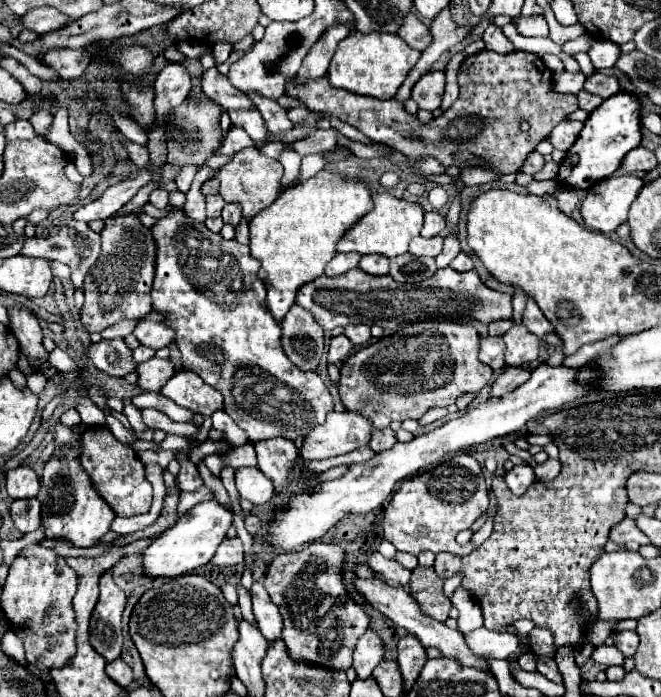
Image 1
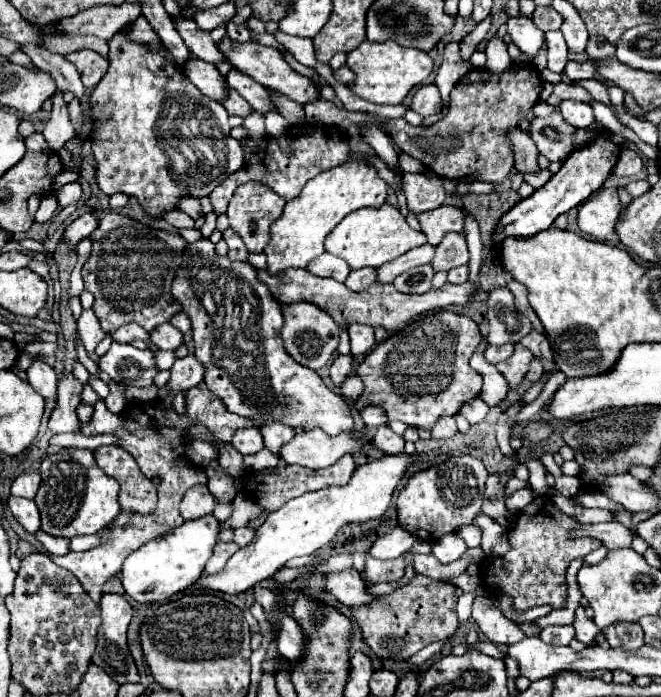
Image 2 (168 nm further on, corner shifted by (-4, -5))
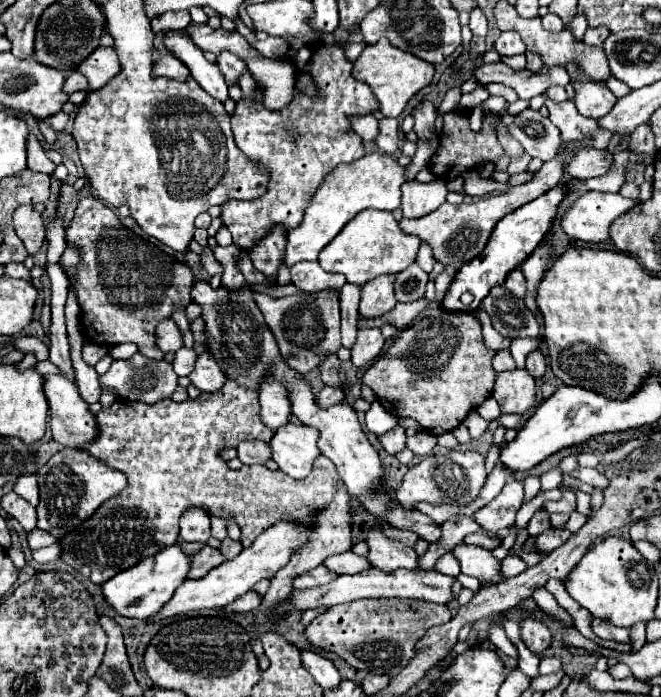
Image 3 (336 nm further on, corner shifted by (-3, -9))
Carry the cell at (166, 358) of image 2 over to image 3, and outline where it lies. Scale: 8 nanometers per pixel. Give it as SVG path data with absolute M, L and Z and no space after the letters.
M181 347L177 353L175 353L175 359L173 359L173 369L177 375L189 375L193 371L193 363L195 363L195 351L193 349L185 349Z

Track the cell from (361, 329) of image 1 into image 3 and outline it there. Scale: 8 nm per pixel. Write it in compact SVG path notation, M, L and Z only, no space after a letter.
M361 329L357 333L357 341L351 347L351 361L355 367L369 365L375 361L385 347L385 339L379 329Z

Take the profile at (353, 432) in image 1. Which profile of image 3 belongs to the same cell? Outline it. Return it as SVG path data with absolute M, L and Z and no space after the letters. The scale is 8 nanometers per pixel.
M293 425L279 429L271 445L271 457L277 461L279 469L293 479L303 479L311 473L315 459L321 455L317 447L317 431L307 425Z

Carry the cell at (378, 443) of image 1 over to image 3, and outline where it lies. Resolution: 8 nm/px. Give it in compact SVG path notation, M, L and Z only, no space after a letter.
M397 425L395 429L391 429L391 431L387 431L385 435L381 435L381 437L379 437L379 443L381 443L381 447L383 447L387 453L391 453L391 455L403 451L403 449L405 449L405 429Z

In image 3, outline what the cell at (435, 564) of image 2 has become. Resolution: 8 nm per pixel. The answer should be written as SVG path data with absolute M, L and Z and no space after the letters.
M369 531L367 535L367 543L369 543L369 563L379 567L381 571L395 571L395 569L419 569L417 567L417 553L397 541L387 539L383 533L379 531Z

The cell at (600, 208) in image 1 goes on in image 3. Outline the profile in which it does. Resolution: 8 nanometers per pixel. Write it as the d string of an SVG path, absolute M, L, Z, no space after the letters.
M589 191L581 195L575 205L563 215L563 231L585 243L603 243L609 239L609 225L631 209L635 201L613 193Z

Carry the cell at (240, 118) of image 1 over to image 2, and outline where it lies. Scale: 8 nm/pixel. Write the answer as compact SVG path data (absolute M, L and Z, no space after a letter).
M228 87L228 99L224 99L222 105L228 113L240 115L240 117L248 117L248 113L252 111L252 107L236 91L232 91L232 87Z

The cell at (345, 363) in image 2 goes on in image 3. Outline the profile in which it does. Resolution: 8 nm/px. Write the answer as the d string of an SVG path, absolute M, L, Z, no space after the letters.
M325 385L323 391L317 393L317 401L321 403L321 407L329 407L329 405L335 405L339 401L345 399L345 393L343 393L343 387L333 387L333 385Z

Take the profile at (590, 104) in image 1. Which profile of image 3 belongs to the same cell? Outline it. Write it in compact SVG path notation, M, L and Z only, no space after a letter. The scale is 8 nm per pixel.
M551 99L545 103L549 109L549 119L559 127L563 141L573 141L573 139L581 139L585 135L593 137L593 143L597 149L605 149L611 133L599 129L595 119L583 117L573 101L563 101L563 103L553 103Z

